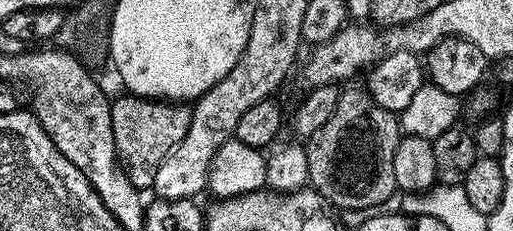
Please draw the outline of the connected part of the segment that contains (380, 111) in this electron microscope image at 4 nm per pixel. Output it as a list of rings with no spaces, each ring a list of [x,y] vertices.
[[[354,83],[339,91],[332,116],[307,137],[308,180],[335,207],[378,208],[398,190],[395,150],[402,130],[393,111],[378,106],[365,85]]]

